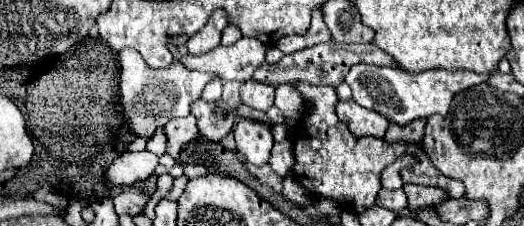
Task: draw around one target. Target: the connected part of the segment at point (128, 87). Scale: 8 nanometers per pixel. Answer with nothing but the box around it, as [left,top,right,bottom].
[117,43,215,140]

